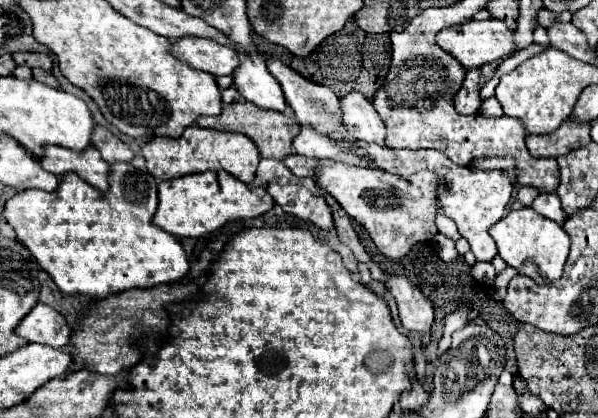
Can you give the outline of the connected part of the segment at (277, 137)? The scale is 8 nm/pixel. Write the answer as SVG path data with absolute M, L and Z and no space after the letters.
M251 102L225 104L219 116L215 116L215 118L199 118L197 126L221 130L221 132L239 132L239 134L245 134L245 136L249 136L257 144L259 154L263 158L277 158L277 160L283 160L285 156L293 154L291 142L301 132L301 126L297 124L295 116L281 114L281 112L275 112L275 110L261 110L261 108L253 106Z

